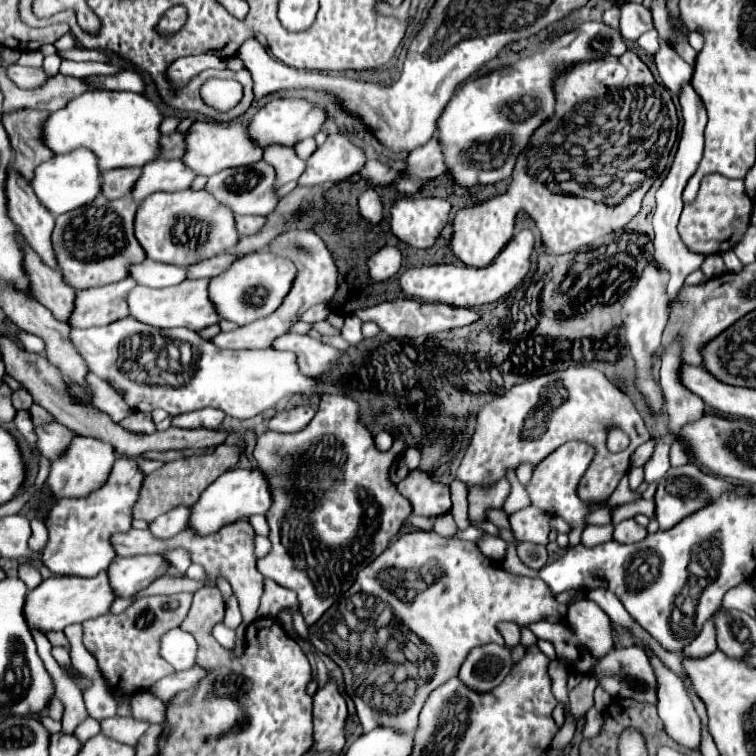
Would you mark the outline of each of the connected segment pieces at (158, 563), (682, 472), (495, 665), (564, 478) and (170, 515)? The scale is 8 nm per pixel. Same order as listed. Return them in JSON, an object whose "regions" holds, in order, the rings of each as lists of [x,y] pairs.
{"regions":[[[[159,554],[115,558],[107,568],[107,578],[117,598],[129,598],[147,588],[155,578],[163,576],[167,562]]],[[[685,464],[679,468],[671,468],[659,482],[657,486],[657,498],[655,498],[655,520],[659,522],[661,530],[667,530],[681,522],[687,514],[693,514],[695,510],[701,510],[711,498],[719,496],[727,488],[733,488],[737,494],[749,494],[747,488],[743,486],[731,486],[727,480],[713,476],[709,472],[703,472],[697,464]]],[[[485,644],[479,648],[473,648],[467,660],[463,662],[459,670],[459,678],[473,690],[487,692],[499,686],[503,678],[509,674],[509,670],[515,666],[511,658],[509,646],[499,644]]],[[[567,442],[563,446],[559,446],[559,450],[551,452],[533,472],[533,478],[527,486],[527,492],[533,500],[533,504],[541,510],[545,510],[551,516],[561,516],[563,520],[571,522],[573,530],[569,534],[569,546],[577,546],[581,542],[581,532],[585,526],[585,516],[589,514],[591,506],[589,502],[583,502],[577,496],[577,484],[583,478],[583,472],[587,470],[587,466],[591,464],[593,458],[593,450],[591,446],[587,446],[585,442]]],[[[181,506],[181,508],[175,508],[175,510],[171,510],[171,512],[167,512],[167,514],[159,516],[159,518],[155,518],[155,520],[149,524],[149,530],[151,530],[151,534],[153,534],[155,538],[165,540],[165,538],[171,538],[171,536],[175,536],[177,532],[181,532],[185,520],[187,520],[187,508]]]]}

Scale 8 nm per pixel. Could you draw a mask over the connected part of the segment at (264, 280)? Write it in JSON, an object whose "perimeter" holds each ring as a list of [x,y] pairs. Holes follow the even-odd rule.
{"perimeter":[[[269,252],[247,254],[247,256],[237,258],[225,272],[221,272],[219,276],[209,280],[209,300],[213,302],[213,306],[221,318],[231,320],[239,326],[251,324],[257,318],[265,318],[267,314],[271,314],[283,302],[287,290],[291,288],[293,278],[295,278],[295,266],[291,260],[279,258],[279,256],[269,254]],[[257,286],[261,286],[267,294],[265,294],[261,306],[251,306],[245,300],[245,292],[249,288],[257,288]]]}

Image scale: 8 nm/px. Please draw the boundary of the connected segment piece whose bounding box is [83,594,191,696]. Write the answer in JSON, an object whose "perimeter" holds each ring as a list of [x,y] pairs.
{"perimeter":[[[191,594],[147,596],[133,602],[119,616],[103,614],[97,618],[97,622],[93,618],[83,622],[83,644],[97,658],[101,670],[105,672],[105,682],[113,694],[131,696],[145,690],[159,678],[175,672],[171,666],[167,666],[167,662],[163,662],[163,658],[159,658],[159,638],[167,630],[177,628],[187,616],[189,608]]]}

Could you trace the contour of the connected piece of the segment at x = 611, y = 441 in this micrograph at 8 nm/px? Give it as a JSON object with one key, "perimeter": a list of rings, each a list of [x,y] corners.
{"perimeter":[[[609,428],[609,432],[607,432],[607,448],[611,450],[611,452],[621,452],[621,450],[625,450],[629,446],[629,436],[619,428]]]}

